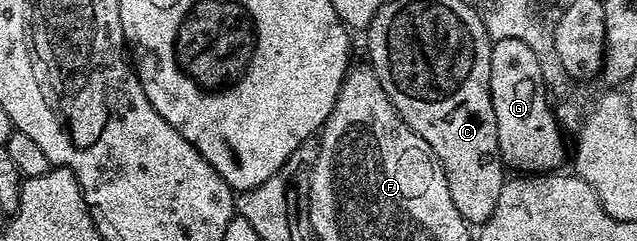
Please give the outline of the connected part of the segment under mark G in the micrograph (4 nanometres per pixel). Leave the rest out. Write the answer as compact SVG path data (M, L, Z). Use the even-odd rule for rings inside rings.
M522 39L498 40L493 42L491 48L491 104L494 105L495 124L498 127L499 154L507 169L520 174L553 173L563 167L561 164L566 156L561 132L563 129L553 107L547 102L548 89L543 82L538 54L539 51L535 47L523 43Z

